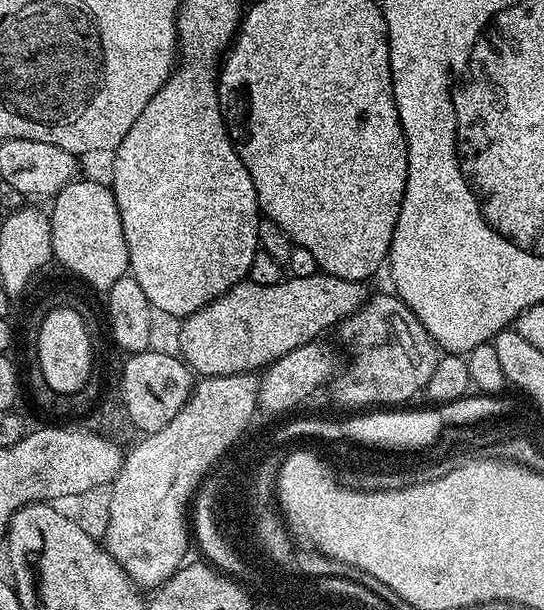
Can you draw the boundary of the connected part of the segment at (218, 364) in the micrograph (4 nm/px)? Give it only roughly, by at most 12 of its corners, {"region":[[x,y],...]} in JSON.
{"region":[[317,273],[236,283],[183,320],[197,376],[256,373],[370,298]]}

